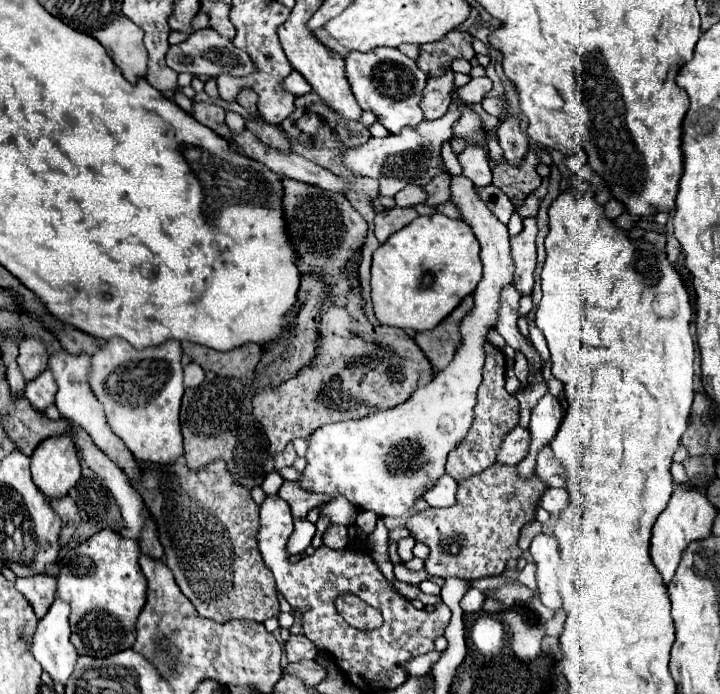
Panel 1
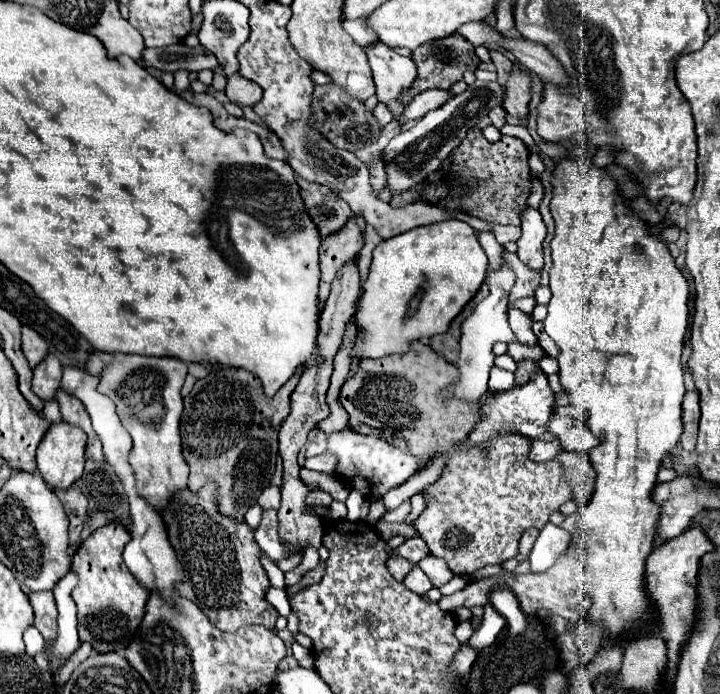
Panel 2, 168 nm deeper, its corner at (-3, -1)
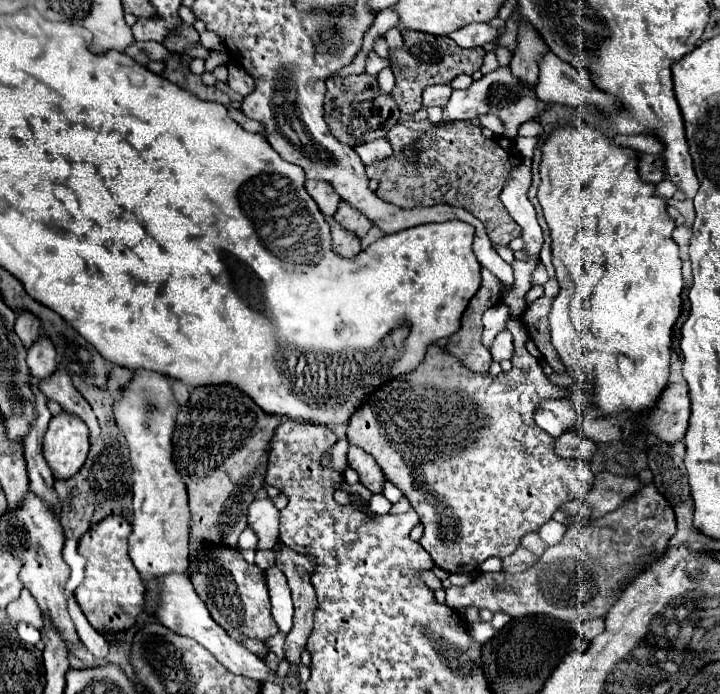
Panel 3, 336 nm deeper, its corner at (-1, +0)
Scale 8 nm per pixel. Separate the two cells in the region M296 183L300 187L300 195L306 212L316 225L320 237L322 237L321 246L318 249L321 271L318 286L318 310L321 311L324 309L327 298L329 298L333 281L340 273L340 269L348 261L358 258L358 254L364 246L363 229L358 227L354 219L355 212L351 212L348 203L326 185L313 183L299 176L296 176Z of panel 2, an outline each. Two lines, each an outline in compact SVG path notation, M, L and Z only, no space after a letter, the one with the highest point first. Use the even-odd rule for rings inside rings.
M296 176L296 183L300 187L306 212L316 225L320 237L338 233L349 219L354 218L355 212L351 212L348 203L326 185L299 176Z
M349 219L343 229L322 238L318 249L321 278L318 286L318 310L324 309L333 281L348 261L358 258L364 246L362 228Z

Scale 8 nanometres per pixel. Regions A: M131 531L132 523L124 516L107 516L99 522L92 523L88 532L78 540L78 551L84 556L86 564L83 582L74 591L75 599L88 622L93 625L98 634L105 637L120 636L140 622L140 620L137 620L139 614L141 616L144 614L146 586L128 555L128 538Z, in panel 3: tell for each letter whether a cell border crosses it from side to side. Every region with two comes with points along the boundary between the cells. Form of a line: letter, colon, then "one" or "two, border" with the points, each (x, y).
A: one

